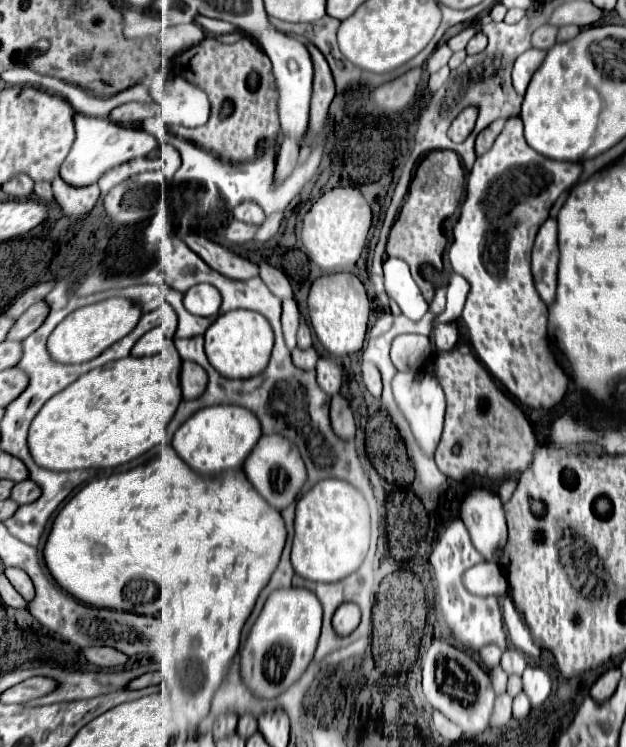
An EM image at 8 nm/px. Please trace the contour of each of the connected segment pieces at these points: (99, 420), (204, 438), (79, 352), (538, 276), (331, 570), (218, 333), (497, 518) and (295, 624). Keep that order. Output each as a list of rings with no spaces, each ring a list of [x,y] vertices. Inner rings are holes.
[[[169,351],[149,357],[123,357],[91,369],[53,395],[29,427],[33,459],[47,469],[101,469],[123,465],[167,437],[167,425],[181,403],[177,377],[181,357]]]
[[[213,405],[191,415],[173,435],[173,449],[197,473],[213,475],[239,469],[261,437],[261,423],[253,411],[239,405]]]
[[[109,297],[109,299],[79,307],[73,313],[69,313],[55,327],[55,331],[49,335],[47,349],[57,363],[71,363],[73,365],[73,363],[91,361],[99,353],[103,353],[107,347],[111,347],[113,343],[117,343],[119,339],[129,335],[131,329],[139,323],[139,319],[141,319],[141,305],[139,303],[125,299],[125,297]]]
[[[547,219],[535,239],[533,245],[533,281],[535,289],[545,301],[545,305],[551,305],[555,301],[555,289],[557,289],[557,261],[559,261],[559,249],[557,249],[557,221]]]
[[[341,479],[317,483],[297,501],[291,563],[295,573],[309,581],[335,583],[349,577],[363,563],[371,539],[369,505],[359,489]]]
[[[235,309],[225,315],[219,315],[217,321],[205,333],[205,353],[209,363],[223,377],[253,377],[263,373],[269,363],[273,349],[273,329],[269,321],[255,311]]]
[[[487,489],[469,491],[461,501],[459,517],[465,523],[475,549],[487,561],[499,561],[501,549],[507,543],[507,525],[499,495]]]
[[[289,587],[269,595],[241,651],[241,677],[253,695],[273,699],[305,673],[321,633],[321,615],[321,603],[313,591]]]

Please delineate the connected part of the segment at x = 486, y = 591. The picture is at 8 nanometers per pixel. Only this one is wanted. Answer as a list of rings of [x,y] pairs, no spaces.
[[[483,561],[471,567],[463,575],[463,583],[473,595],[479,595],[479,597],[489,597],[489,595],[501,597],[507,593],[507,579],[503,577],[497,563]]]

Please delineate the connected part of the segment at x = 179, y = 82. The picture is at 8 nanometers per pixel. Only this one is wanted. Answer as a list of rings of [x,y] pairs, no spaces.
[[[173,77],[165,85],[165,97],[159,103],[159,113],[167,125],[205,125],[209,119],[207,93],[183,77]]]

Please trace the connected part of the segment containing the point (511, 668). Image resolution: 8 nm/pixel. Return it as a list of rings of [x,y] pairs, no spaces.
[[[511,647],[511,649],[507,649],[507,651],[503,653],[503,657],[501,657],[501,667],[503,667],[503,671],[505,671],[507,675],[521,675],[523,669],[527,667],[525,655],[519,653],[519,651],[515,651],[515,649]]]

